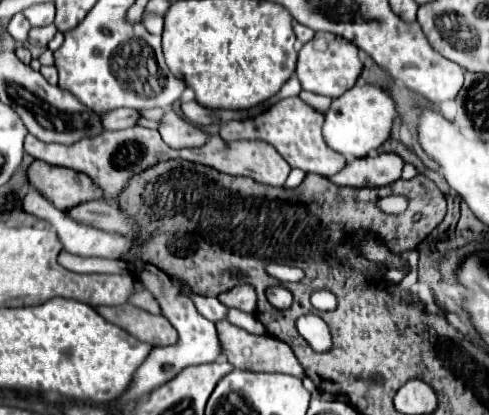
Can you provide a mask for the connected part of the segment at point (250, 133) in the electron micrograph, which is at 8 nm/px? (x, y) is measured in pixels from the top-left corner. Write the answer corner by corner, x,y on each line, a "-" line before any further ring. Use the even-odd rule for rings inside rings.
299,96
279,100
273,104
267,112
257,114
255,118
247,120
233,120
221,126
221,138
231,142
231,140
265,140
277,148
277,152
289,162
291,168
301,168
303,172
315,172
321,176
333,176
337,170
343,170
347,164
347,156
337,154
335,150
329,150
325,146
325,138
321,134
321,126
325,122
325,114
319,110
313,110
301,102

